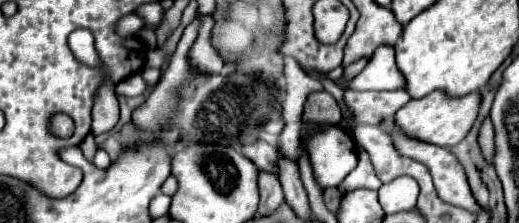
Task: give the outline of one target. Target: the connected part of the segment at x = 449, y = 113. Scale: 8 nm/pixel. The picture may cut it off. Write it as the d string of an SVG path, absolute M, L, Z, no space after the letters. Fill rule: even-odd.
M433 91L423 99L411 99L403 109L399 109L399 113L395 113L395 123L411 137L419 137L421 141L433 145L451 147L467 137L479 115L479 105L481 105L479 91L463 97L449 97L443 91Z

